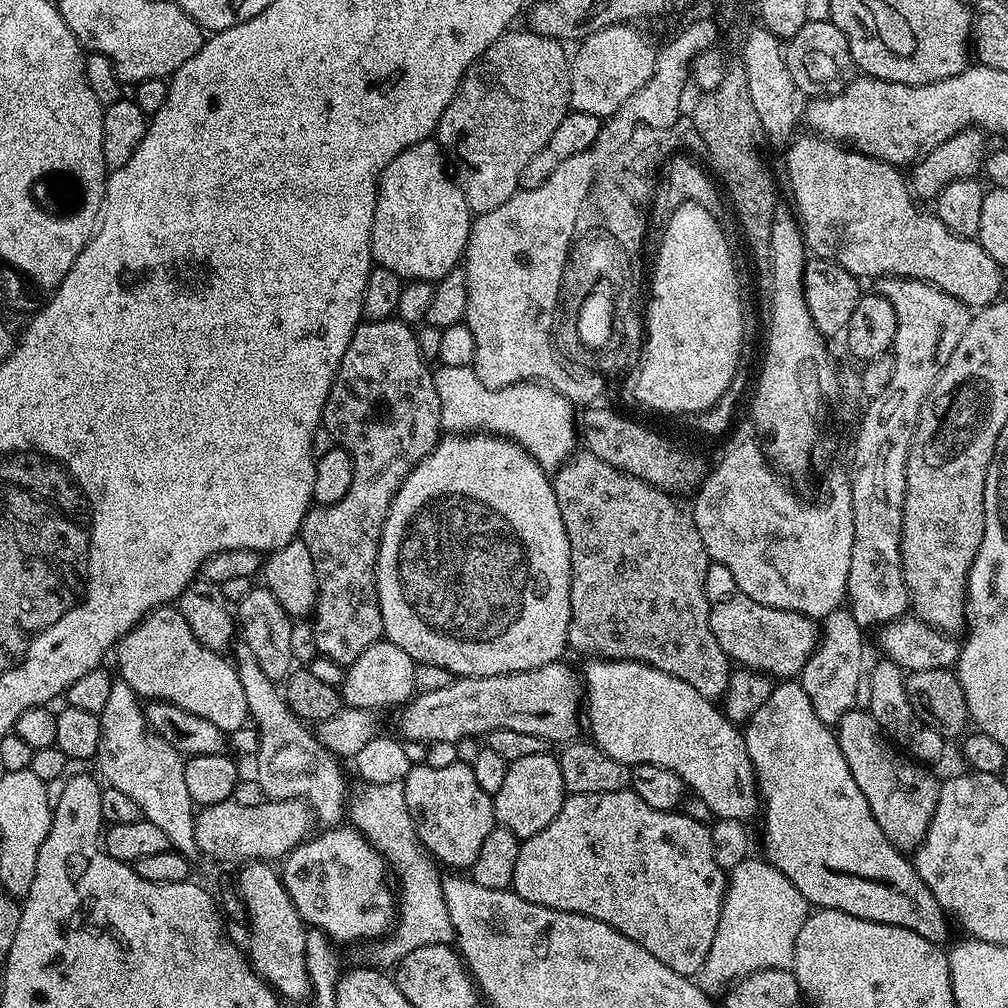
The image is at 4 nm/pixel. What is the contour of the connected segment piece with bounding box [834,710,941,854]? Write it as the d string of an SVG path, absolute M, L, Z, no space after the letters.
M866 710L847 712L835 725L834 731L836 741L840 743L842 754L850 766L850 774L854 774L858 790L866 794L874 819L878 826L882 826L882 834L886 834L886 838L899 852L915 853L930 830L941 781L935 780L927 767L901 755L885 739L884 731Z

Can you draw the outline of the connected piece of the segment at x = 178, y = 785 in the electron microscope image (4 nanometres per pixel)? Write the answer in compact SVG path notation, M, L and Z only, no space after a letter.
M113 679L109 699L98 715L96 763L103 774L103 781L129 795L138 804L141 815L166 834L169 845L176 852L182 853L189 863L198 863L202 853L194 838L196 808L186 785L185 759L149 727L141 699L125 680Z

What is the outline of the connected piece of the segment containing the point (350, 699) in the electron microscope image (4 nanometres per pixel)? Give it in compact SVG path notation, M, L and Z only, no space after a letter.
M383 638L375 640L373 644L366 646L366 650L362 650L362 654L358 654L358 658L354 658L352 664L347 665L345 672L348 673L344 676L344 684L339 685L343 703L349 708L369 710L395 709L407 704L417 691L416 665L410 654L394 646L394 642Z

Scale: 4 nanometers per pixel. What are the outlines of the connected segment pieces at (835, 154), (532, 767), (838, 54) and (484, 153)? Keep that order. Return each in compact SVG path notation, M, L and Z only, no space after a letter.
M807 134L808 136L797 135L783 149L784 152L784 176L788 179L788 188L792 191L792 200L796 203L794 207L794 215L800 225L800 232L804 236L804 243L813 257L821 260L832 260L838 266L842 266L846 270L850 270L850 274L854 274L857 278L865 278L864 276L876 276L875 278L883 278L886 276L903 276L910 280L927 280L946 294L950 294L954 298L958 298L970 310L979 310L985 308L987 304L995 304L1001 299L1004 288L1004 272L1005 269L994 258L990 258L990 254L986 254L986 250L980 245L979 239L959 236L954 234L946 226L942 226L942 222L936 217L935 211L928 212L918 203L917 197L910 191L909 181L906 179L899 167L895 164L887 164L884 160L876 160L872 156L867 156L861 152L853 150L851 147L845 146L839 142L833 142L825 137L815 134Z
M543 752L542 754L530 754L530 758L513 760L508 765L502 787L498 789L498 794L492 797L496 823L499 827L510 830L520 841L529 840L531 836L538 834L538 830L546 830L546 826L550 826L550 822L554 822L558 810L562 810L565 795L560 761L555 755Z
M829 19L807 20L802 30L786 42L784 61L790 70L790 78L794 78L797 93L804 95L805 92L808 98L837 96L846 85L852 83L858 72L856 63L852 61L846 34L842 34L842 30L838 30L838 26L834 26Z
M531 30L504 32L468 68L450 106L440 119L434 136L454 169L454 179L473 214L498 210L520 188L520 175L526 162L550 142L558 122L570 111L570 52L559 40Z

